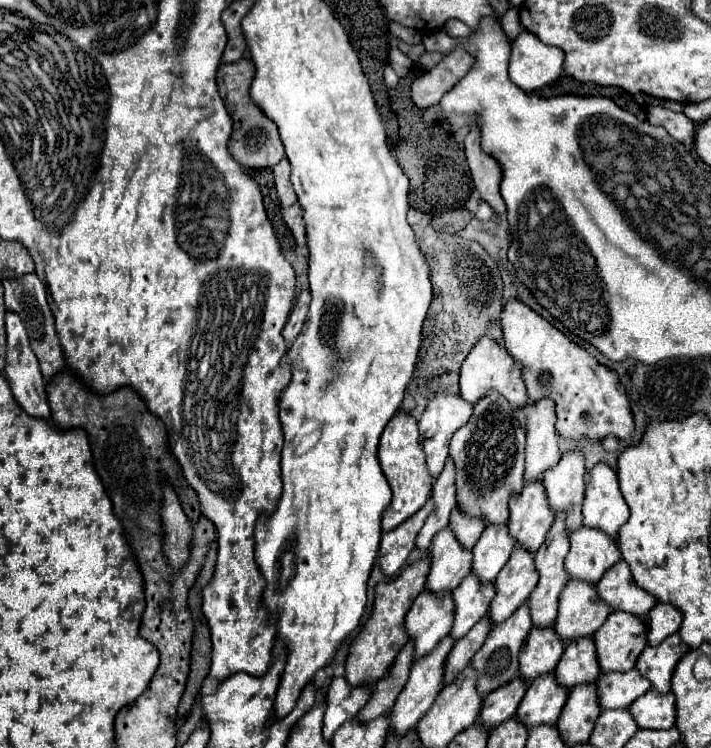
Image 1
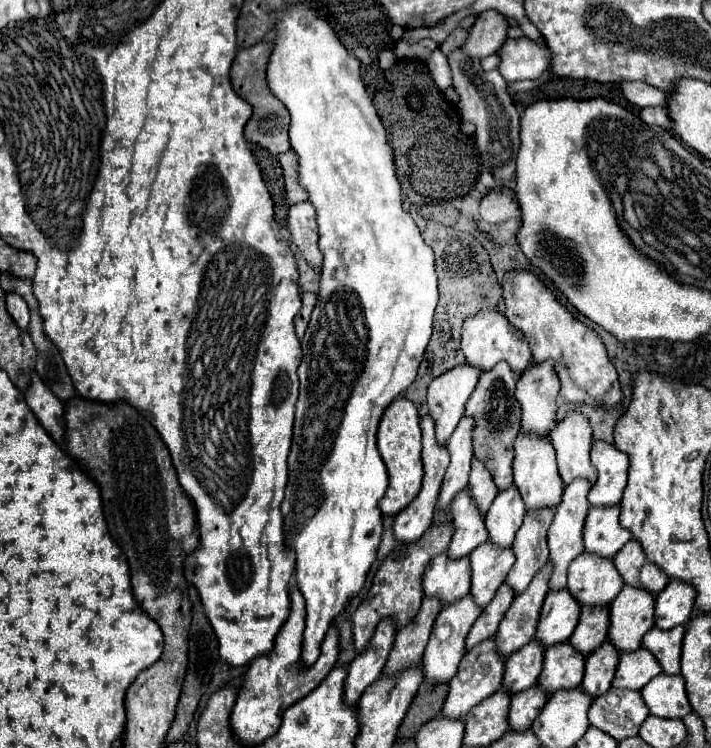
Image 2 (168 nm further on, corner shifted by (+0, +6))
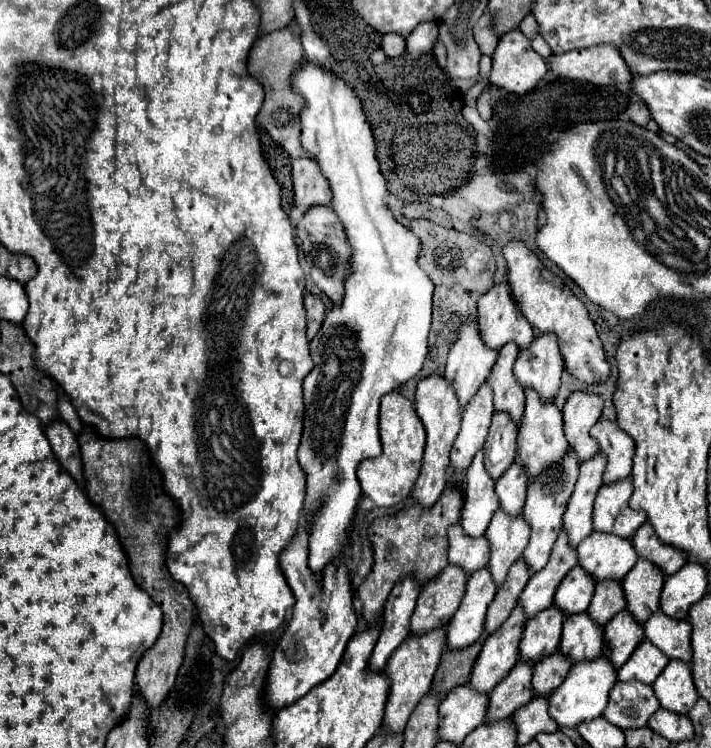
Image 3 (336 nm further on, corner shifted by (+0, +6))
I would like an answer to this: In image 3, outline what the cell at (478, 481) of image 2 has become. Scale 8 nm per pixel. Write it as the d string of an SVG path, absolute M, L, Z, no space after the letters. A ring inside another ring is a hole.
M495 412L483 446L485 470L491 474L493 480L499 480L501 474L505 474L505 470L513 464L517 448L515 438L517 438L517 428L509 420L509 414Z

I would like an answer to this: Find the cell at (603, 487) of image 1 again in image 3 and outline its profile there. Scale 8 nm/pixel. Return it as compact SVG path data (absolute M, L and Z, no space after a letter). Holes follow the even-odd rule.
M599 420L591 428L591 436L597 440L601 454L607 456L607 468L603 474L603 484L615 484L631 476L631 462L635 454L635 442L617 428L611 420Z

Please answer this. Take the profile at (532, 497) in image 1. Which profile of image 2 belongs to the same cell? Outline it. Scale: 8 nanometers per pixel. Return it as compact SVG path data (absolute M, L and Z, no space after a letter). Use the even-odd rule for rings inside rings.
M519 432L515 440L515 460L513 460L513 478L521 496L525 500L527 510L541 508L541 506L555 506L561 502L563 494L563 480L557 472L557 456L549 436L537 436Z

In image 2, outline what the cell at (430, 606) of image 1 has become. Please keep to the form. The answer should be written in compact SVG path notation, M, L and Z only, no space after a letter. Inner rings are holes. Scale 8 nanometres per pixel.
M447 552L437 554L425 568L423 590L425 596L439 596L443 606L469 594L471 562L467 558L449 558Z

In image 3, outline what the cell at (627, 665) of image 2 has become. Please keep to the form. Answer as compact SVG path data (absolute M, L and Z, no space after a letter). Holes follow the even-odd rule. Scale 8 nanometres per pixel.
M643 640L631 654L631 658L619 668L617 680L629 682L637 680L643 684L653 684L655 678L661 674L661 670L667 666L669 658L655 646L651 646L647 640Z

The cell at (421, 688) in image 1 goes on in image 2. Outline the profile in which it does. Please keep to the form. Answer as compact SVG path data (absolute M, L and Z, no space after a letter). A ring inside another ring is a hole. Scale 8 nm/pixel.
M467 594L467 596L459 598L457 602L451 602L449 606L445 606L441 610L441 614L438 614L433 625L431 638L429 638L427 648L425 648L425 654L423 654L423 662L421 662L425 680L429 684L441 684L441 682L449 682L453 678L453 674L457 672L459 662L467 654L467 650L465 650L465 638L467 638L473 622L479 618L481 610L483 608L473 602L471 594Z

